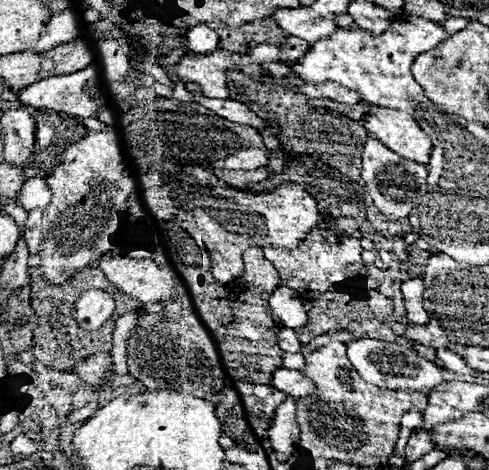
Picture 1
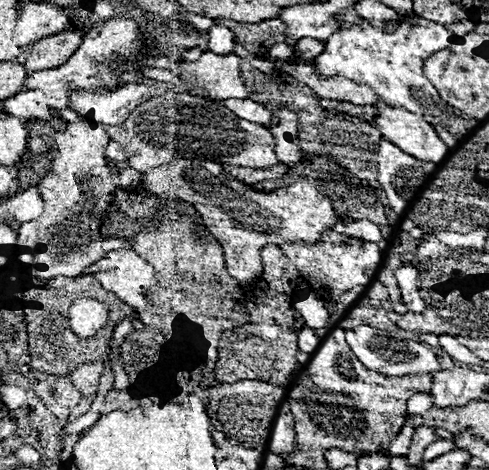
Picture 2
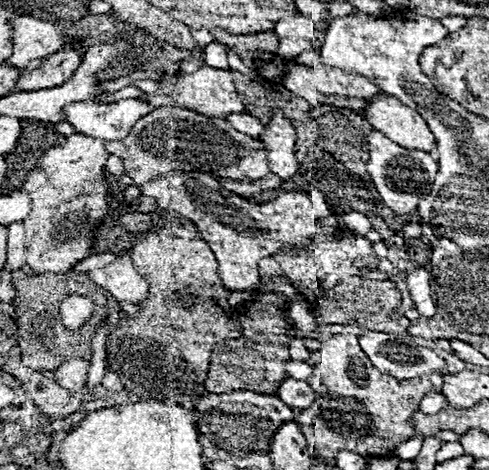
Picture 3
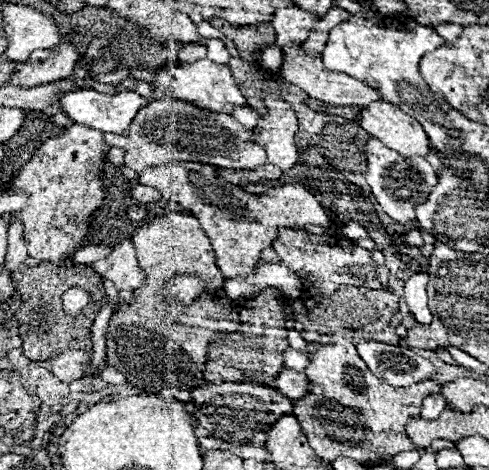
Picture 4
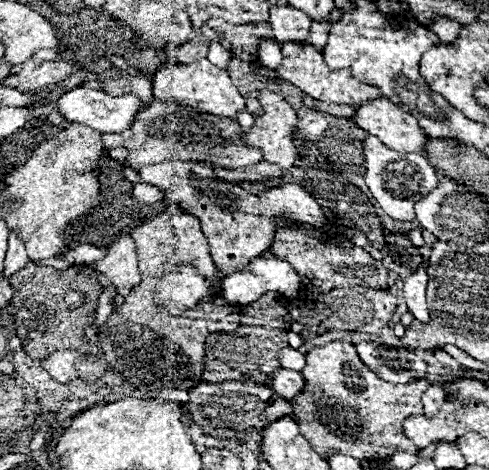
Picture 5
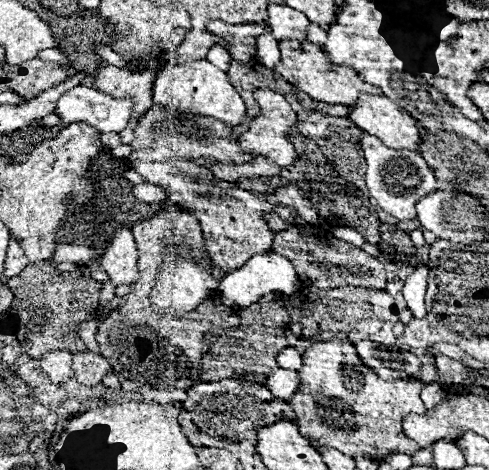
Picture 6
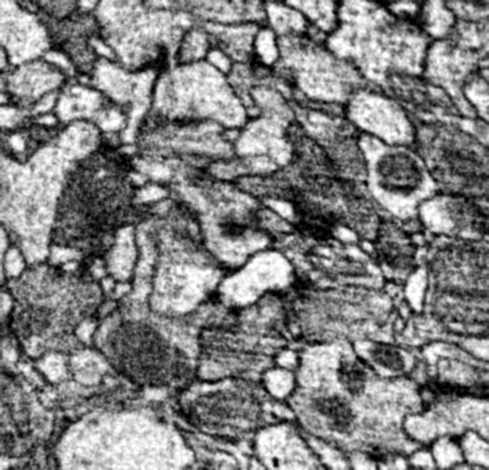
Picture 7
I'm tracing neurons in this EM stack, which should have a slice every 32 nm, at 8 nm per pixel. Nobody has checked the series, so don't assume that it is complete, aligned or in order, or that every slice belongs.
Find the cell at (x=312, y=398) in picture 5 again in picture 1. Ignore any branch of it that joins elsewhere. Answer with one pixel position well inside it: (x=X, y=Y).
(x=347, y=420)

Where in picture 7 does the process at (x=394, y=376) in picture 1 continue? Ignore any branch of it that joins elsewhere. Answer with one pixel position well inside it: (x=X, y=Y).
(x=390, y=361)

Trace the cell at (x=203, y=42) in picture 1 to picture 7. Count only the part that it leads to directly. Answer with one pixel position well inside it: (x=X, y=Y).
(x=216, y=57)

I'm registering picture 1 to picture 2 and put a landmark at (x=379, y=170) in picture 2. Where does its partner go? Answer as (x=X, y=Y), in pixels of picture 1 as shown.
(x=362, y=166)

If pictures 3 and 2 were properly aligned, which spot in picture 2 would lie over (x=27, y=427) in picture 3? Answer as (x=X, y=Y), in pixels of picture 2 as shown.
(x=37, y=430)

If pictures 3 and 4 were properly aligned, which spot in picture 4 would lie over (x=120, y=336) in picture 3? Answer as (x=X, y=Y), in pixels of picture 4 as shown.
(x=120, y=327)

